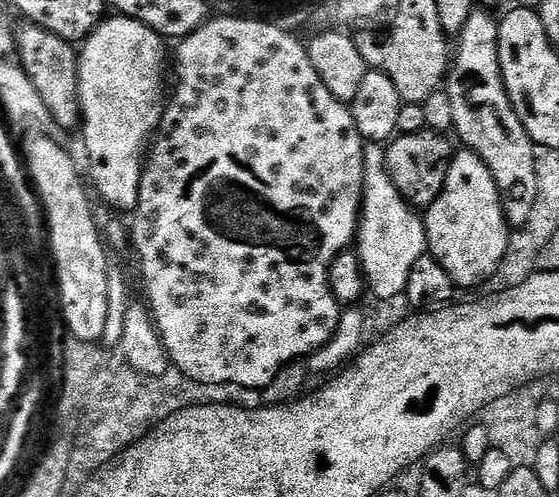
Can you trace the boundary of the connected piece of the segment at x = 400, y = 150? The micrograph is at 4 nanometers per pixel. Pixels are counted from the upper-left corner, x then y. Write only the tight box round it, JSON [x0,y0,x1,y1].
[385,131,455,211]

